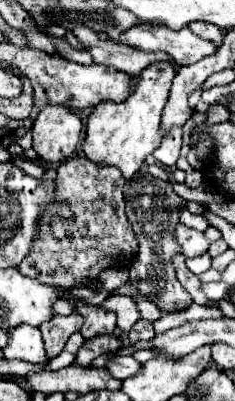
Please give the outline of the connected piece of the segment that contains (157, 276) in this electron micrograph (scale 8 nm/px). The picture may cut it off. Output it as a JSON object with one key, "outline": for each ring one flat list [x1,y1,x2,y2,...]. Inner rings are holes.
{"outline":[[138,170,126,182,124,202,126,216,132,222,134,236,140,242,136,262,130,268,130,284,136,286,142,296,146,296,164,312,172,312,176,306,190,306,192,298,176,280,176,270,172,264,172,258,180,254,178,242,174,242,174,226,180,224,180,210,186,208,188,202,174,192,168,180,154,178,146,170]]}

